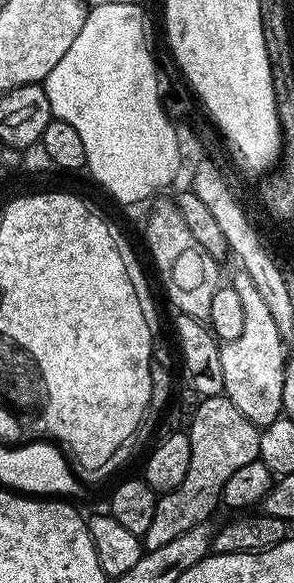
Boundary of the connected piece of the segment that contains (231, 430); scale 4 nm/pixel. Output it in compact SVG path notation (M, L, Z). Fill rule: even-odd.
M225 394L207 395L199 403L202 404L195 409L194 416L190 419L190 427L188 426L192 445L188 473L184 473L184 481L180 485L176 485L176 489L158 495L156 514L152 517L152 525L148 525L148 533L144 537L146 551L160 549L160 545L168 545L168 541L172 541L180 533L192 529L192 525L207 522L211 518L210 514L222 503L222 490L228 477L232 477L232 473L236 473L236 469L258 459L259 428L255 427L252 421L248 421L248 417L244 417L244 413L240 413L240 409L236 409L236 405L232 405L232 401L227 399Z

